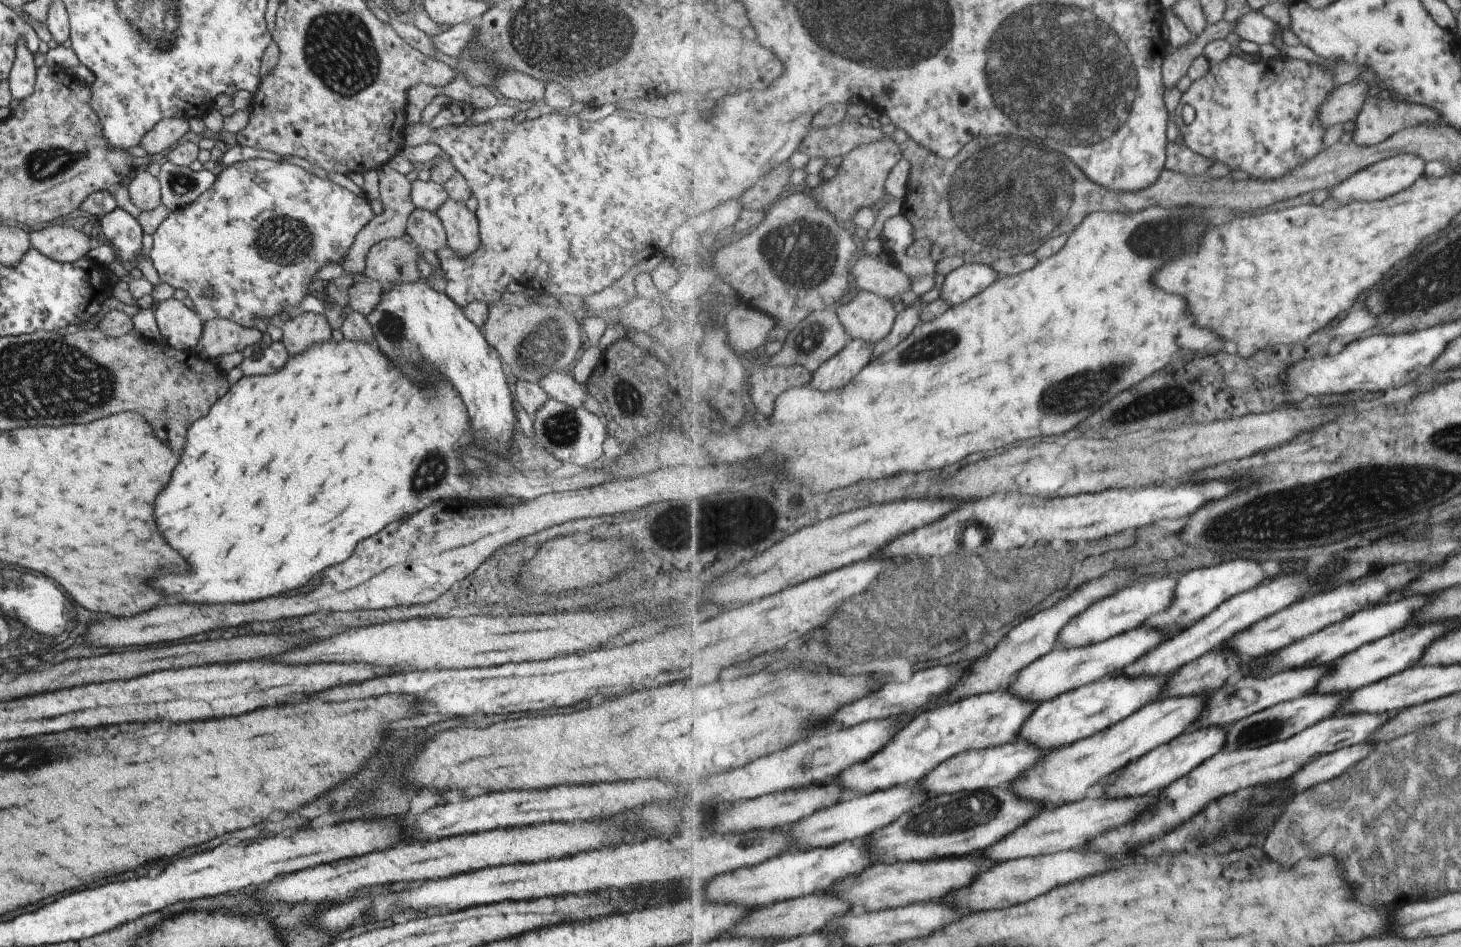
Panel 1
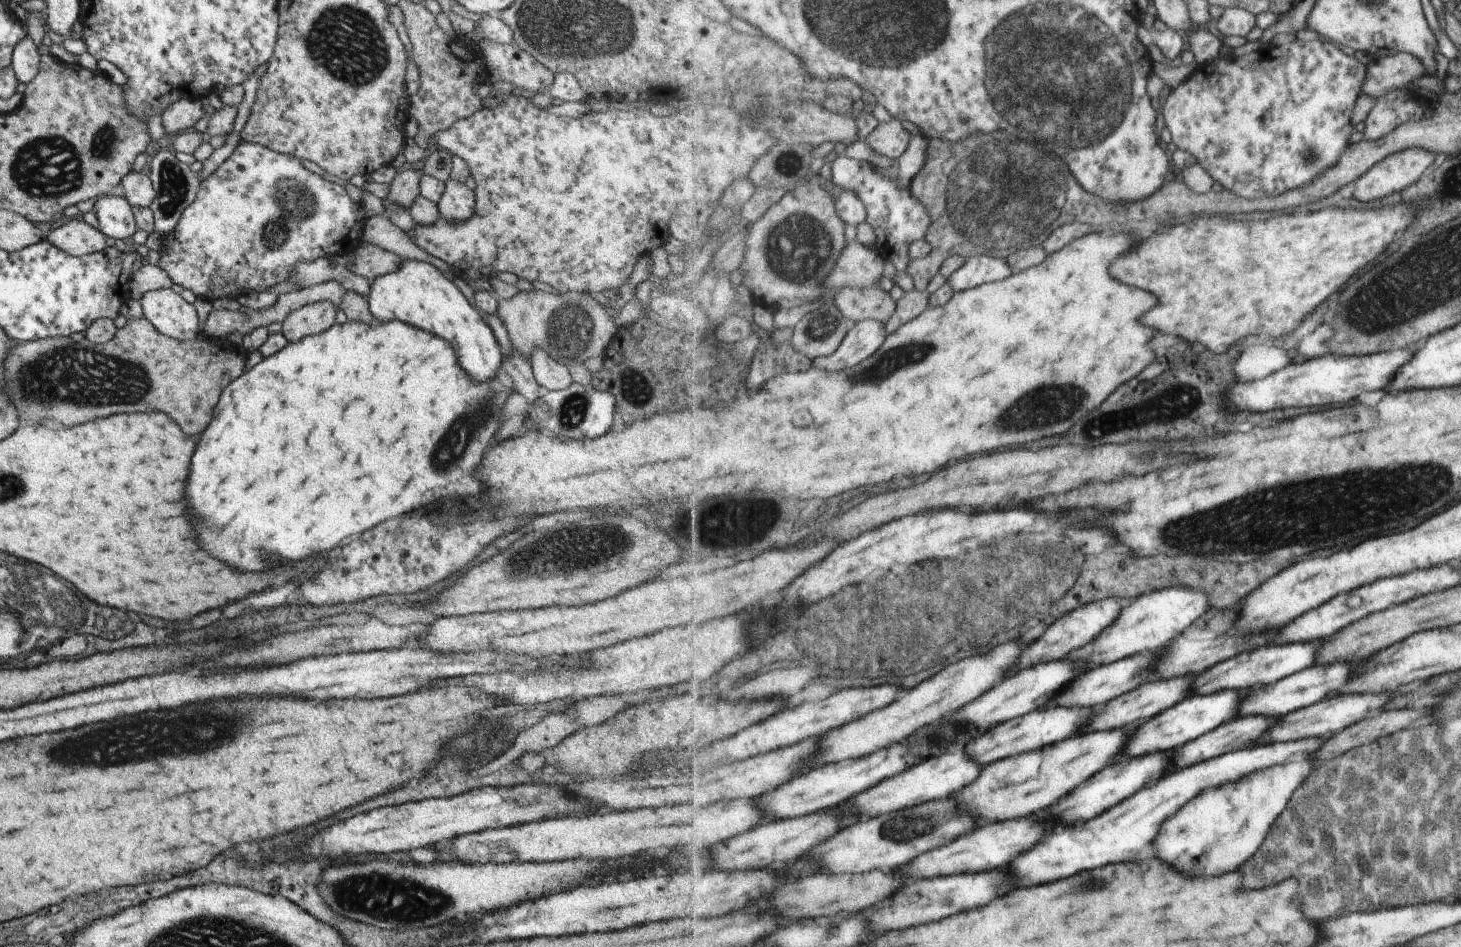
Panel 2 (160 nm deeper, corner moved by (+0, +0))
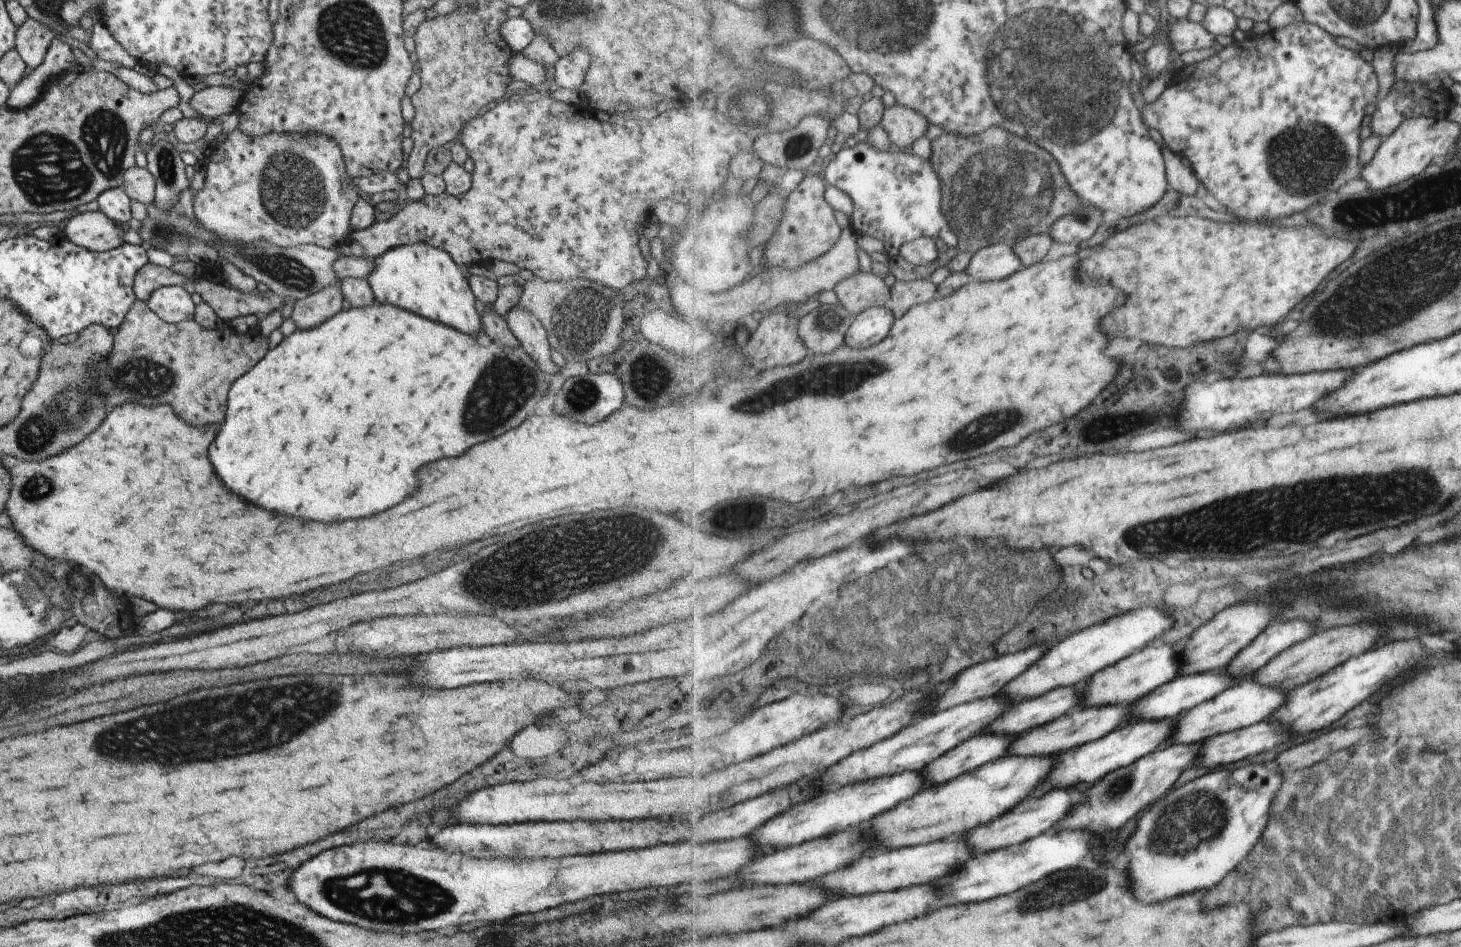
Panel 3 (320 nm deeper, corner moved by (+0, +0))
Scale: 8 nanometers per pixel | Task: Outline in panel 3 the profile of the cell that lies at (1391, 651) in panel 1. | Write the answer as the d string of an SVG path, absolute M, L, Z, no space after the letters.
M1243 680L1239 686L1229 688L1209 702L1202 702L1191 710L1182 712L1180 722L1170 740L1173 745L1190 745L1203 743L1208 738L1221 733L1230 733L1237 729L1259 724L1270 718L1270 714L1276 711L1286 701L1286 694L1271 690L1267 686L1259 686L1251 680Z

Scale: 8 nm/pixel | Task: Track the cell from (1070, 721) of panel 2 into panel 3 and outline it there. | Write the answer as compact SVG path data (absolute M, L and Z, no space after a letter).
M996 733L971 737L930 765L923 767L924 778L933 786L949 782L965 772L976 771L988 762L1007 756L1009 744L1011 744L1009 738L997 736Z

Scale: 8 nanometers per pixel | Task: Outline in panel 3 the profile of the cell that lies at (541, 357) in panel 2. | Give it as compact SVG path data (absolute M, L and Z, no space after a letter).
M515 304L504 314L504 319L519 344L536 362L540 371L551 376L555 374L558 369L551 362L548 336L535 315Z

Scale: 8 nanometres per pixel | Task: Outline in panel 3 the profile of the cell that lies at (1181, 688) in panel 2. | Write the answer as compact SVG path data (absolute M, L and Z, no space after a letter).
M1130 706L1077 707L1073 709L1071 714L1064 714L1062 717L1041 726L1041 728L1023 733L1023 736L1016 740L1017 744L1013 744L1013 748L1008 750L1006 754L1009 754L1009 756L1015 754L1015 756L1021 757L1059 755L1062 752L1077 748L1081 744L1087 744L1091 740L1100 739L1113 732L1117 726L1121 727L1121 724L1129 724L1133 720L1135 718L1130 712Z

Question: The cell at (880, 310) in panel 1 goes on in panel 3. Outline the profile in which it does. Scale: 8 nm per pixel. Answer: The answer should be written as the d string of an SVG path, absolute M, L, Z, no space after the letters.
M859 271L843 279L835 288L839 304L855 316L874 306L889 306L892 289L871 272Z

